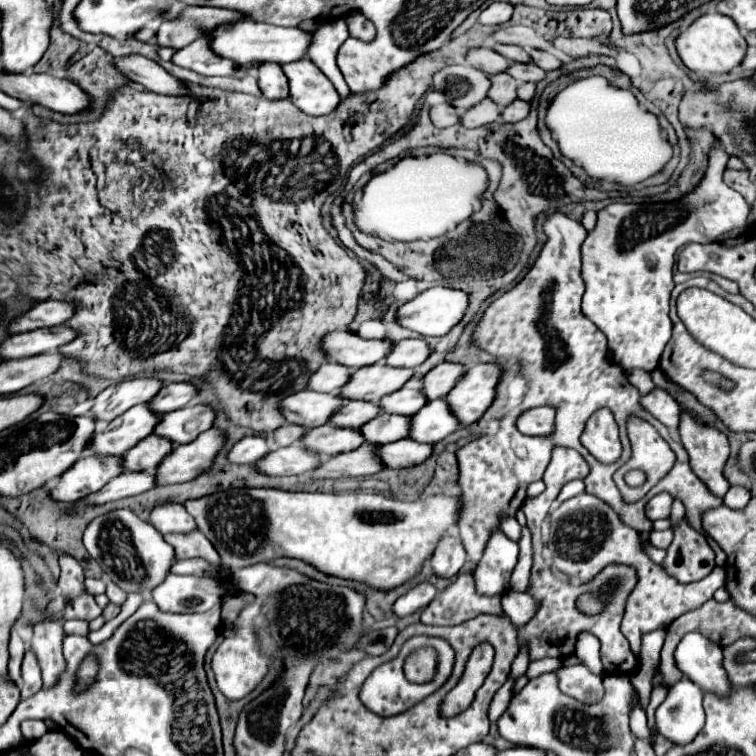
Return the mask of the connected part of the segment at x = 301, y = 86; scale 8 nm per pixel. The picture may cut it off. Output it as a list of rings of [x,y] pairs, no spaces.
[[[307,59],[282,64],[289,87],[291,101],[307,115],[329,115],[339,105],[339,93],[333,83],[319,71],[319,67]]]

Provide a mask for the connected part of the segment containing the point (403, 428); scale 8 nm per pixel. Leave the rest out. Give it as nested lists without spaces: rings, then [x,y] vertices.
[[[381,413],[377,419],[365,423],[361,431],[365,431],[367,443],[393,443],[409,435],[409,423],[411,423],[409,415]]]

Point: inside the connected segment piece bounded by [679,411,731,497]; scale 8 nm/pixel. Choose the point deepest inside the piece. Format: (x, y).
(708, 449)

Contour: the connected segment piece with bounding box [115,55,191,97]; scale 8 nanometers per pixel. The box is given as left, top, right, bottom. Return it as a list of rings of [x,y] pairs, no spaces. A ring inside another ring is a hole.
[[[129,55],[129,57],[117,57],[115,65],[135,83],[143,85],[149,91],[161,93],[161,95],[191,95],[189,87],[185,81],[179,81],[177,77],[169,75],[159,63],[139,57],[139,55]]]

